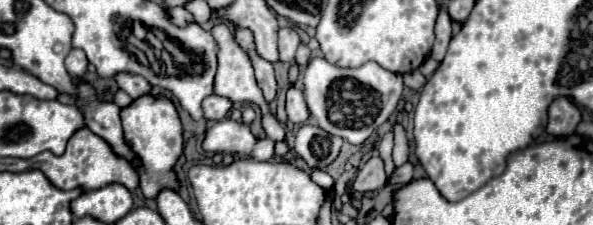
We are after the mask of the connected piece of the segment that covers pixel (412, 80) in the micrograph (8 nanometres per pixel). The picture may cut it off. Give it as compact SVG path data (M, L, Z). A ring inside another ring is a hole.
M411 71L411 73L405 73L405 75L403 75L403 81L405 81L405 85L411 87L411 89L421 89L425 77L423 77L419 71Z

